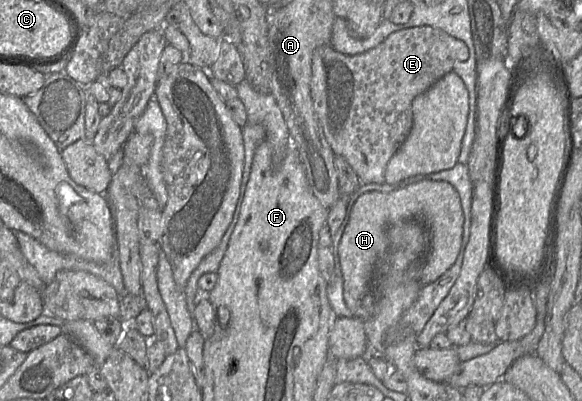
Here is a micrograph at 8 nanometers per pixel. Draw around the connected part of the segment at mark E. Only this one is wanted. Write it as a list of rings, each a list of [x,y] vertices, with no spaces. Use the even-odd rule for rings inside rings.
[[[431,26],[401,29],[390,34],[377,47],[360,54],[346,55],[330,44],[314,50],[311,77],[314,111],[333,152],[345,158],[362,184],[386,183],[386,166],[407,139],[413,125],[414,98],[453,71],[456,62],[466,61],[468,57],[469,49],[463,41]]]

